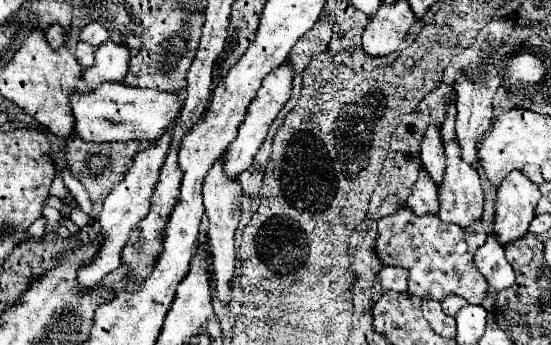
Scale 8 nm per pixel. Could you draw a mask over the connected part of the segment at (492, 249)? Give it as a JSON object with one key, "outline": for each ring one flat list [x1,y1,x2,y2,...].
{"outline":[[494,231,488,235,486,243,476,251,474,257,476,257,474,259,476,267,488,279,488,285,490,285,488,297,484,299,482,307,486,307,486,311,492,311,498,291,502,291,514,283,514,271,512,271,510,263,506,261,504,247,498,243,498,235,494,235]]}

